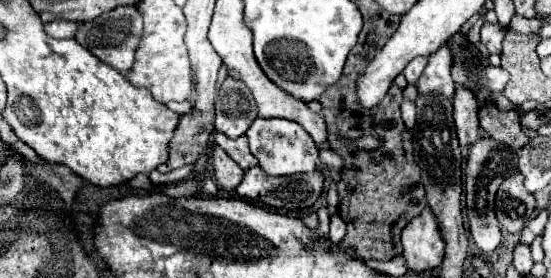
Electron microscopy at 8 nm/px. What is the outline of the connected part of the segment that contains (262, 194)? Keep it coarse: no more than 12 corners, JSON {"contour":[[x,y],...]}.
{"contour":[[245,172],[237,196],[279,210],[309,208],[325,176]]}

